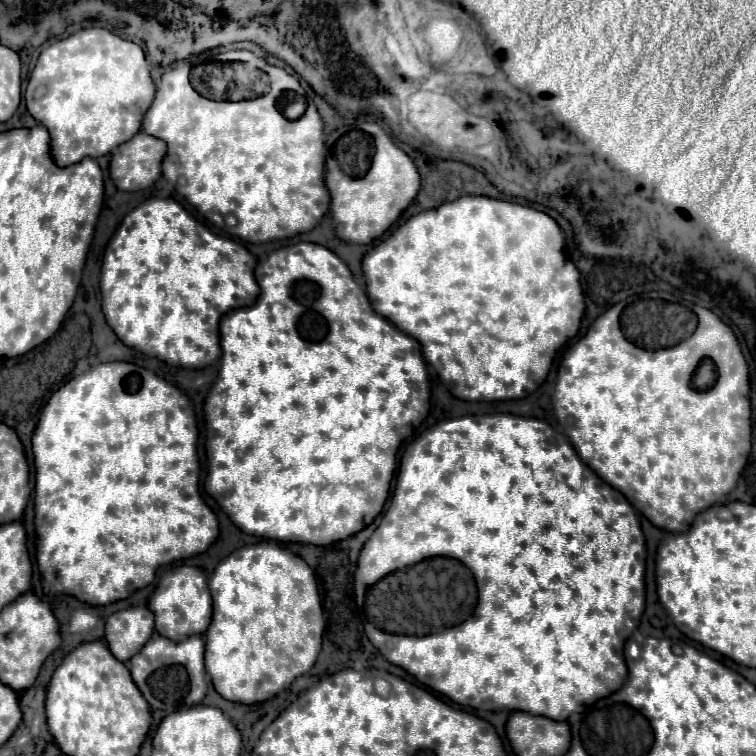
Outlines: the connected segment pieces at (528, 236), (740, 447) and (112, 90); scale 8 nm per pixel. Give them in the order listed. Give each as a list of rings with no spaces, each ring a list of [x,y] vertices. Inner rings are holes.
[[[462,196],[454,202],[444,202],[438,208],[424,210],[412,216],[406,224],[402,224],[394,234],[390,234],[384,242],[380,242],[374,250],[370,250],[362,260],[362,270],[366,276],[366,292],[372,302],[372,308],[396,324],[400,330],[410,334],[422,344],[424,358],[434,366],[438,376],[449,386],[450,392],[462,400],[480,400],[480,402],[494,402],[494,400],[516,400],[526,398],[542,384],[548,376],[554,348],[562,348],[566,340],[578,334],[580,322],[584,316],[584,294],[580,286],[580,272],[576,264],[564,252],[566,238],[558,222],[548,216],[546,212],[534,210],[524,204],[496,200],[490,196]]]
[[[661,291],[663,300],[648,298],[622,312],[636,297],[633,295],[614,304],[598,316],[586,336],[582,336],[564,354],[558,368],[554,410],[584,464],[588,464],[612,488],[628,496],[632,504],[638,504],[636,510],[640,510],[654,526],[670,532],[684,532],[698,512],[714,506],[722,496],[734,490],[750,456],[752,406],[748,364],[732,328],[720,322],[712,310],[695,305],[694,314],[690,308],[676,304],[674,295]],[[621,313],[626,336],[638,346],[680,346],[672,346],[668,350],[640,350],[624,338],[624,332],[620,330]]]
[[[86,28],[62,38],[42,50],[36,68],[30,74],[26,88],[28,112],[42,122],[52,138],[52,156],[58,166],[70,166],[82,158],[100,158],[112,152],[122,142],[130,140],[142,126],[142,118],[148,112],[156,94],[156,86],[150,76],[144,50],[130,40],[106,28]]]

